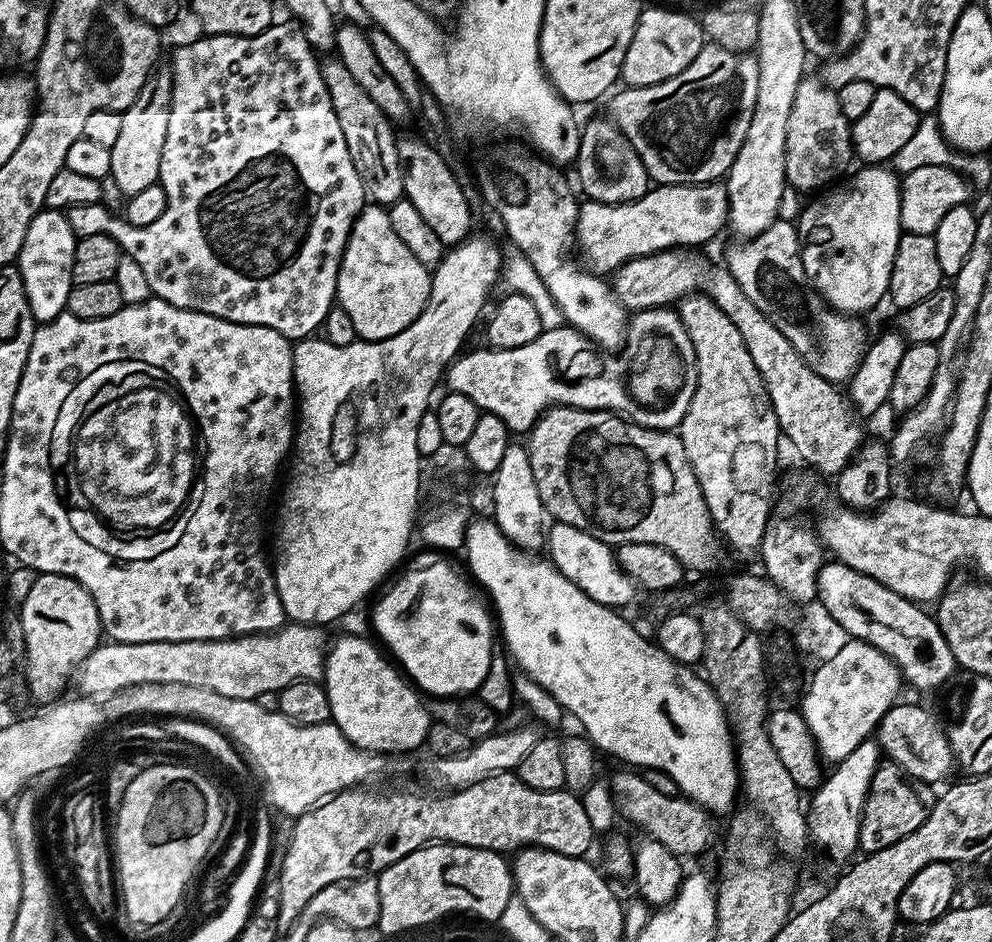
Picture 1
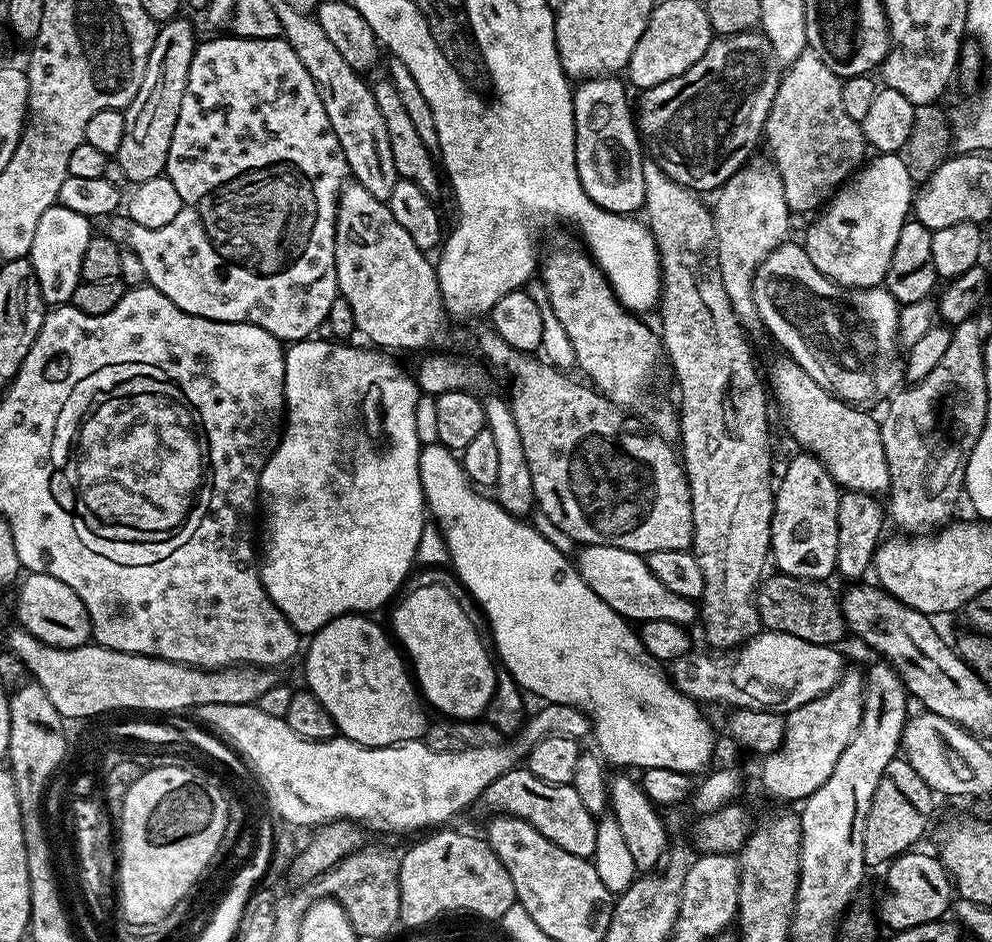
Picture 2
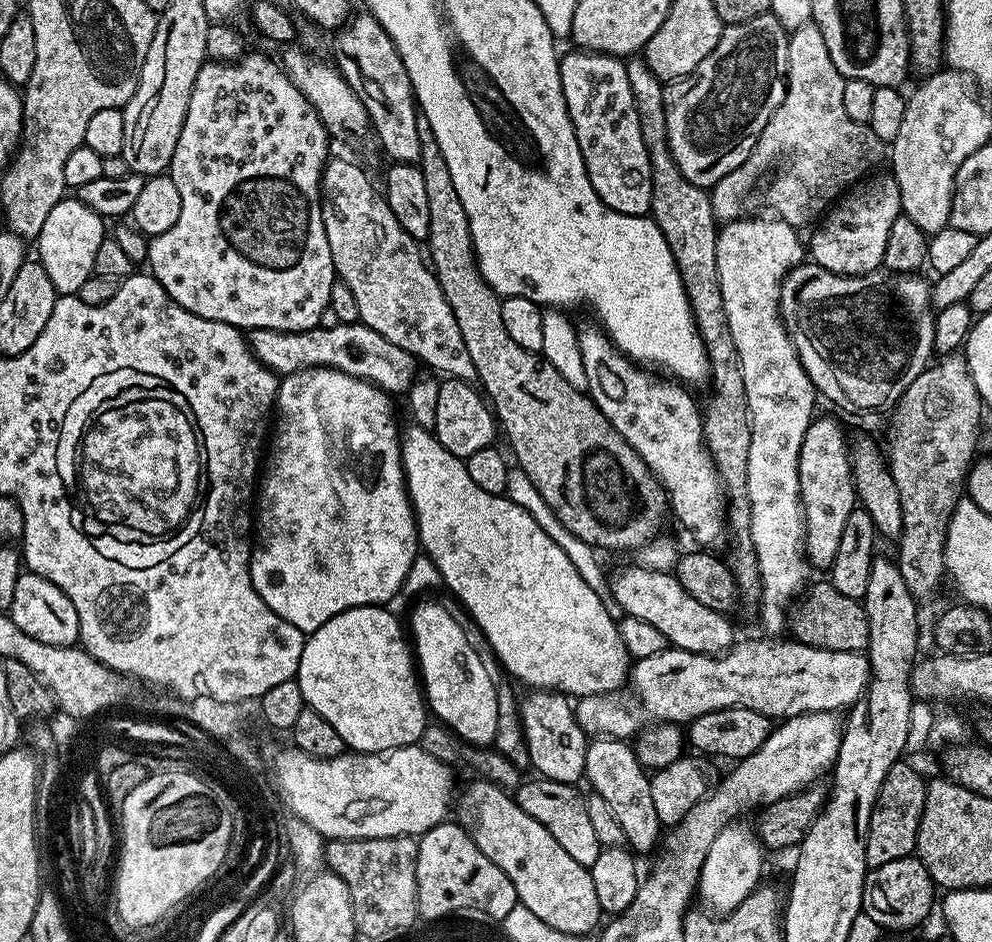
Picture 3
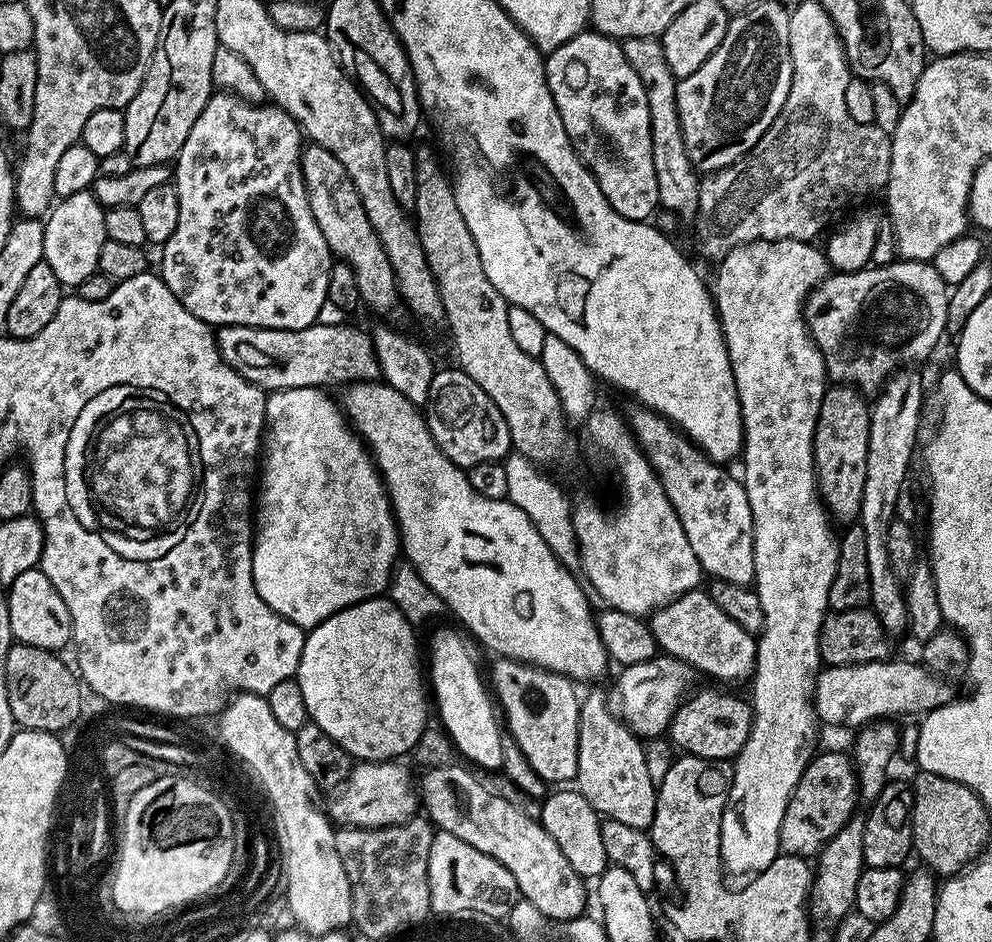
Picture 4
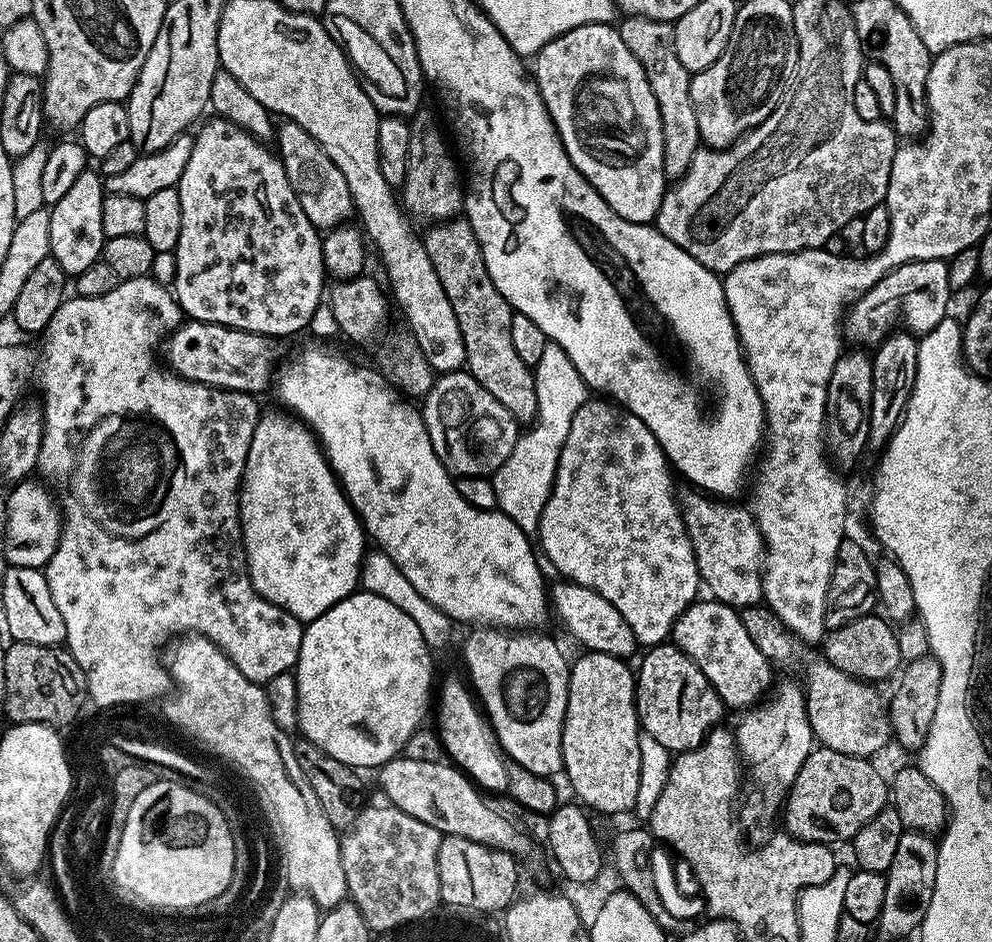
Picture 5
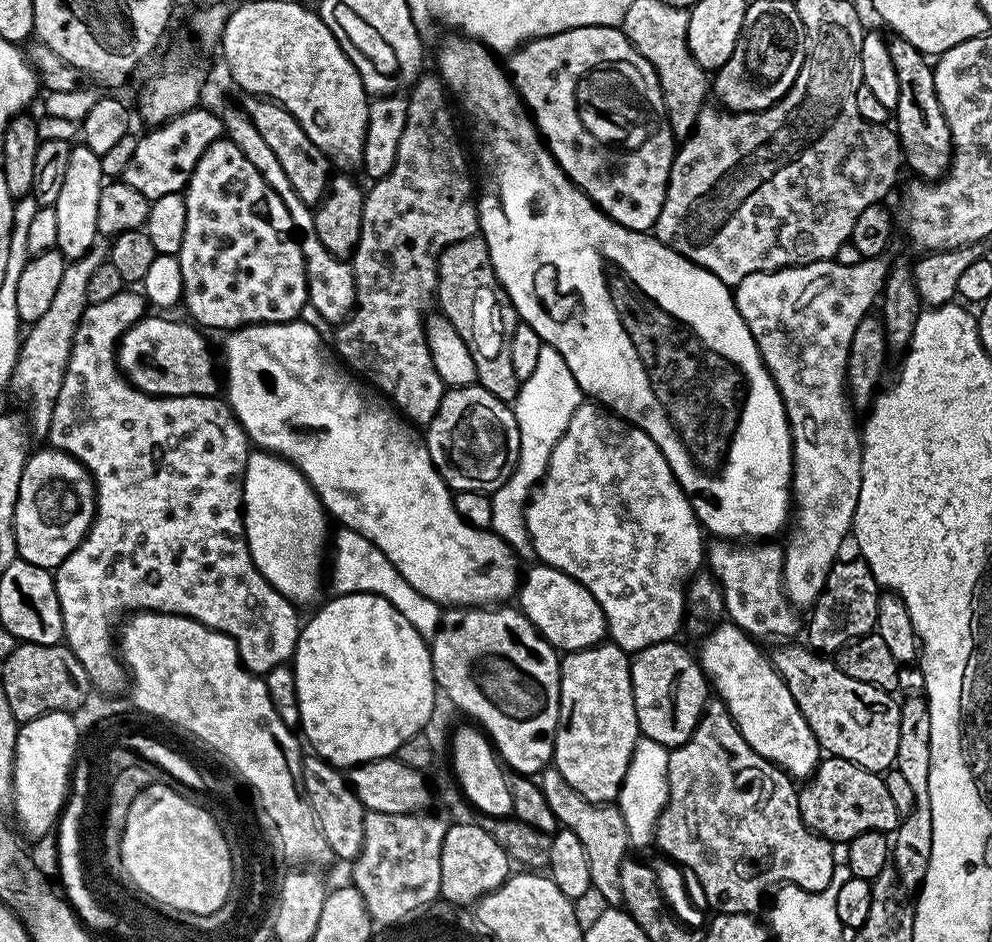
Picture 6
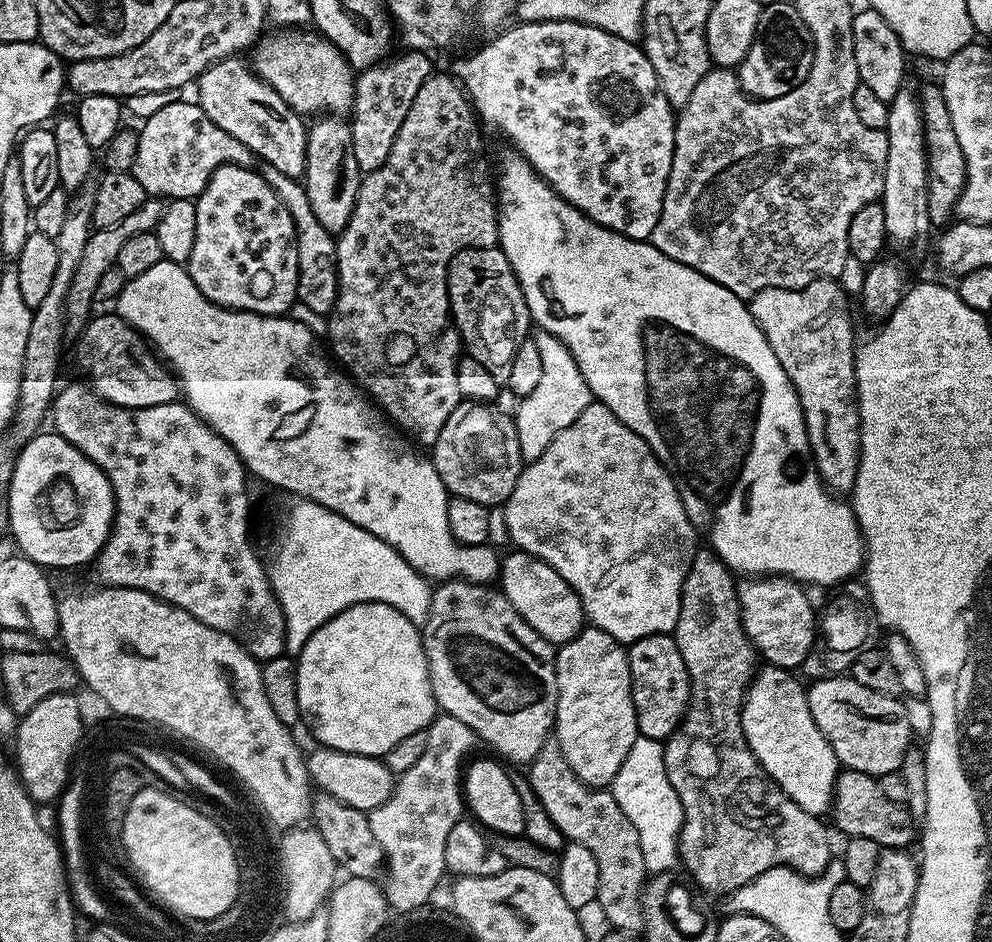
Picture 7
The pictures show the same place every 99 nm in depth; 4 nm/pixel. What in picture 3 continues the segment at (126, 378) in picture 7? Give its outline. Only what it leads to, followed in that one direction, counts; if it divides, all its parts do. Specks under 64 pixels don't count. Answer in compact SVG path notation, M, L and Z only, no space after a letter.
M362 323L335 324L329 328L319 326L306 332L275 332L254 328L247 333L248 347L262 364L277 374L297 372L303 368L333 368L359 380L370 382L389 394L407 393L418 378L418 361L402 346L394 346L390 338L382 338L378 330Z

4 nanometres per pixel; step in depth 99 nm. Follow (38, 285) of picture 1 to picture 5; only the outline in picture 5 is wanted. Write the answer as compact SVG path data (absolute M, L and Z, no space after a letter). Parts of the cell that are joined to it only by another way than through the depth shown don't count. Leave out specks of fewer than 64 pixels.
M78 178L74 186L50 208L50 255L69 277L76 277L86 266L101 259L106 239L102 230L102 202L105 198L102 178Z

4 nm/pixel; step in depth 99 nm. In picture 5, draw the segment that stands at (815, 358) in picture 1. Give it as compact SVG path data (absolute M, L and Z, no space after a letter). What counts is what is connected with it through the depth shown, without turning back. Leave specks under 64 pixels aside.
M915 260L903 264L886 274L863 296L852 301L842 320L842 336L849 345L859 346L864 350L872 350L883 343L893 332L901 320L903 327L913 334L923 334L934 330L938 322L949 315L948 303L954 296L950 286L948 265L943 260Z

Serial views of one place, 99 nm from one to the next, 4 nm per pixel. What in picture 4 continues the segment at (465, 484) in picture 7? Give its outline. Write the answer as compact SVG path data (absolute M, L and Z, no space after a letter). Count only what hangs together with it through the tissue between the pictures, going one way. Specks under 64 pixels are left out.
M441 367L434 374L434 382L430 382L426 419L434 442L450 462L465 470L478 466L478 462L503 461L513 447L502 410L490 402L490 394L474 378L461 372L459 367L451 367Z

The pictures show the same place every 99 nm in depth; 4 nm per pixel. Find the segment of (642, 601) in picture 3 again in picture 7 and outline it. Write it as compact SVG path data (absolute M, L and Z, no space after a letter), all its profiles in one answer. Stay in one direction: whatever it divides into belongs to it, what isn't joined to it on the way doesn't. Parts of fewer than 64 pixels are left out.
M788 670L761 671L753 679L745 697L740 721L746 742L754 754L754 758L766 770L769 778L787 794L802 810L811 816L823 817L832 807L832 791L836 789L836 777L842 765L837 760L830 742L818 730L818 722L810 714L810 706L806 695L805 685L795 680L793 673Z

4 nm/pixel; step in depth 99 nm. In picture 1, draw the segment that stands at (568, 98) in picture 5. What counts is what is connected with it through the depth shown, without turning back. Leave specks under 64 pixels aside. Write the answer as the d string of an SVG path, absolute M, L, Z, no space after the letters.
M611 119L592 120L583 125L580 134L580 149L574 161L576 176L580 179L579 191L589 200L621 204L637 200L650 187L648 172L642 166L634 146L616 129Z

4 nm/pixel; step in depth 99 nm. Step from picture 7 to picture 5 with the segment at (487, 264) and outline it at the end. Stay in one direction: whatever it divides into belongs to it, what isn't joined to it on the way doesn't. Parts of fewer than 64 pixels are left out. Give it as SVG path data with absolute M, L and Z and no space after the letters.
M453 218L431 225L422 239L430 262L434 262L434 271L438 273L438 282L454 306L454 315L458 318L458 327L462 330L462 342L466 342L466 368L474 379L521 425L528 426L536 418L536 377L533 369L514 351L514 342L510 339L510 322L514 309L502 298L498 286L486 270L482 250L474 230L467 219Z

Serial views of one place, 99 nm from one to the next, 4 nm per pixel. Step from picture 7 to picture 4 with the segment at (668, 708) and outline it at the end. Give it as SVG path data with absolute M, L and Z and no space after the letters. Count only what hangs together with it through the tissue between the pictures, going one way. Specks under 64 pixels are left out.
M704 688L701 692L695 692L681 703L671 724L668 725L667 735L671 743L681 753L703 760L731 761L742 750L752 729L751 703L747 699L739 700L728 692L719 692L716 688Z

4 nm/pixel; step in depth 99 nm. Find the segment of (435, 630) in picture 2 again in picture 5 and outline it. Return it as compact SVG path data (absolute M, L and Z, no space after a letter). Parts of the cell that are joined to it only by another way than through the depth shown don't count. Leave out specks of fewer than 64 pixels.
M463 679L460 680L446 681L444 689L441 692L439 689L438 692L438 700L440 696L440 724L438 723L438 731L440 739L444 742L447 759L455 764L477 788L485 793L507 793L506 764L508 760L496 739L496 733L493 732L492 726L488 722L487 715L478 707L478 701L470 691L469 685Z

